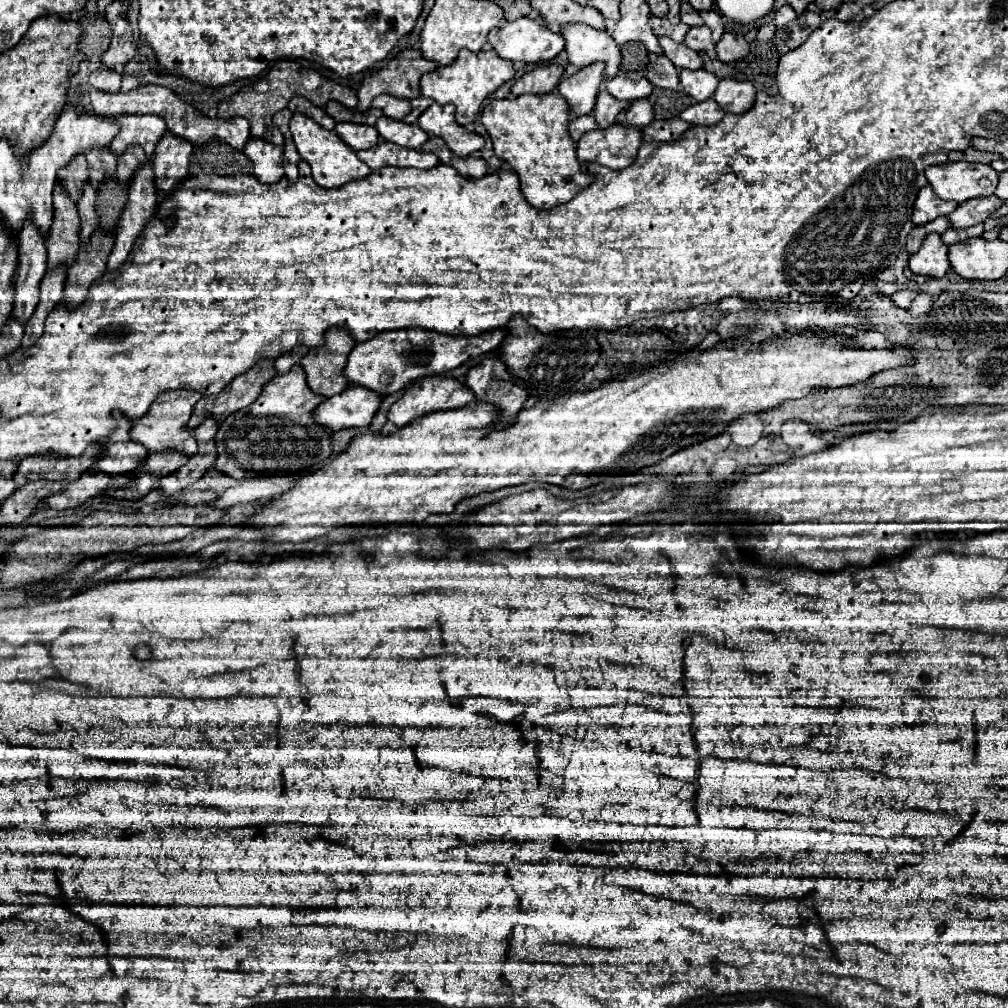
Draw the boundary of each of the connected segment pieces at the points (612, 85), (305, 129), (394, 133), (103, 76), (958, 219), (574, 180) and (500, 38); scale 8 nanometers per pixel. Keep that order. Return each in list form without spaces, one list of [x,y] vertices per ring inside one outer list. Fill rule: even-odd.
[[[620,72],[612,80],[604,82],[604,88],[626,102],[634,102],[640,98],[646,98],[652,92],[650,80],[642,72]]]
[[[294,114],[290,120],[290,132],[292,132],[292,138],[296,142],[298,154],[310,164],[312,176],[314,176],[318,186],[322,186],[326,190],[342,188],[350,180],[358,180],[358,178],[364,178],[370,174],[370,168],[356,156],[356,152],[348,144],[344,144],[336,136],[334,130],[324,130],[320,124],[310,120],[308,116]]]
[[[386,116],[378,118],[376,130],[380,132],[380,136],[384,140],[396,142],[406,148],[420,148],[428,140],[428,134],[422,128],[418,128],[416,124],[404,124],[400,120],[392,120]]]
[[[98,68],[96,72],[92,72],[90,76],[90,86],[96,88],[96,90],[102,90],[102,92],[120,92],[120,82],[122,82],[122,76],[116,72],[116,70],[110,70],[110,68]]]
[[[998,196],[972,198],[972,200],[962,202],[952,214],[948,214],[948,220],[952,228],[968,228],[968,226],[984,222],[1000,206],[1002,206],[1002,200]]]
[[[558,92],[522,94],[516,98],[490,100],[488,106],[482,110],[482,124],[492,138],[496,156],[506,160],[514,168],[514,172],[520,178],[520,188],[522,188],[526,200],[536,208],[546,210],[546,208],[564,204],[594,181],[593,176],[582,172],[581,164],[578,164],[578,160],[576,160],[576,142],[568,134],[568,122],[570,122],[568,104]]]
[[[518,18],[494,28],[488,34],[488,42],[500,58],[512,62],[546,62],[564,48],[564,38],[560,34],[528,18]]]

